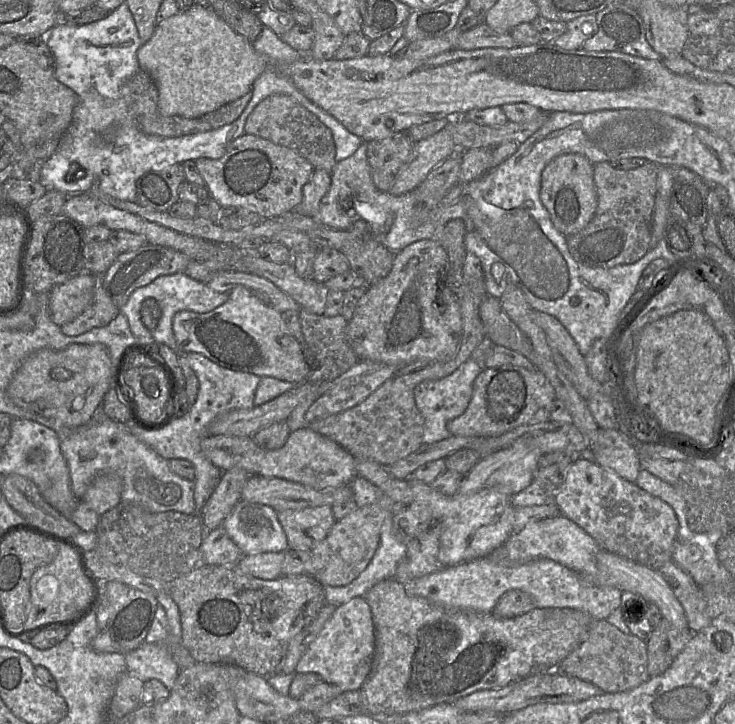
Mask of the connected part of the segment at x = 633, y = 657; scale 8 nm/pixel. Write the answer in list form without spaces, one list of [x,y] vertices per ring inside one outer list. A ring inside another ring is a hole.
[[[595,620],[586,639],[559,663],[556,671],[591,683],[604,693],[618,693],[634,689],[650,677],[647,670],[646,642],[626,635],[607,620]]]

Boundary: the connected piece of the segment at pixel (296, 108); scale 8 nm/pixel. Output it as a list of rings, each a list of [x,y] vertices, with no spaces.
[[[274,94],[259,102],[245,122],[244,133],[295,150],[306,158],[314,169],[333,172],[336,149],[331,130],[291,96]]]

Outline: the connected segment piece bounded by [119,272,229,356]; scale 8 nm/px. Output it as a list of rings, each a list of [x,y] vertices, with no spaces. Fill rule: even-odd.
[[[180,272],[160,276],[150,284],[136,289],[129,297],[127,303],[119,310],[120,313],[127,317],[132,334],[136,342],[140,343],[142,347],[147,347],[156,341],[159,345],[167,345],[177,352],[179,356],[182,356],[186,355],[186,353],[180,349],[173,333],[173,318],[175,314],[182,310],[207,313],[224,304],[228,298],[229,292],[214,291],[207,284],[192,279],[184,272]],[[147,298],[156,299],[162,310],[161,319],[153,333],[144,326],[141,320],[141,306]]]

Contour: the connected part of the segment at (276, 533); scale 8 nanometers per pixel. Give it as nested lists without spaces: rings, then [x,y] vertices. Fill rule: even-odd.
[[[240,499],[222,522],[243,555],[285,552],[287,536],[270,506]]]

